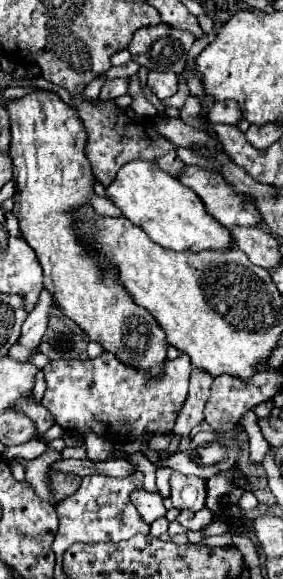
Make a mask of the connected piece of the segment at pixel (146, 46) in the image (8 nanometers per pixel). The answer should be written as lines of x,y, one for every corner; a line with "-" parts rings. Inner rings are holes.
160,23
156,27
138,29
128,45
128,51
132,61
150,71
174,71
180,75
194,41
196,37
192,33

